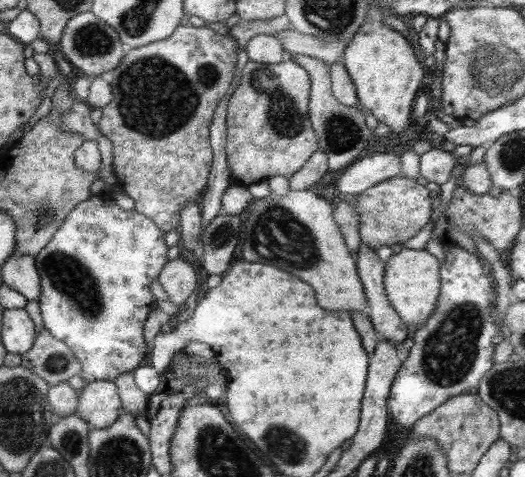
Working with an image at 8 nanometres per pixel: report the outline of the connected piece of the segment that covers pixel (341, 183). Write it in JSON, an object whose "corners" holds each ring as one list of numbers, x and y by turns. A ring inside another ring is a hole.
{"corners":[[375,153,350,165,337,181,336,196,355,196,373,185,401,177,401,159,395,154]]}

